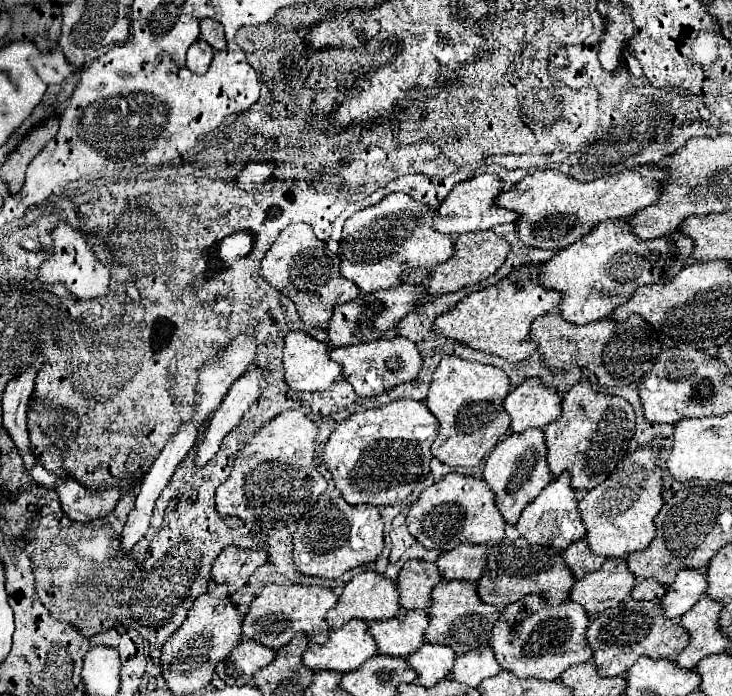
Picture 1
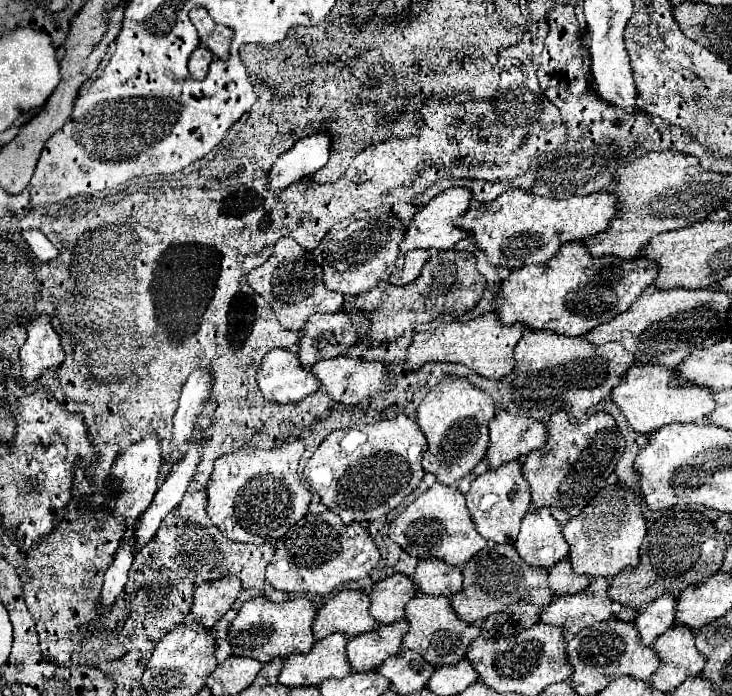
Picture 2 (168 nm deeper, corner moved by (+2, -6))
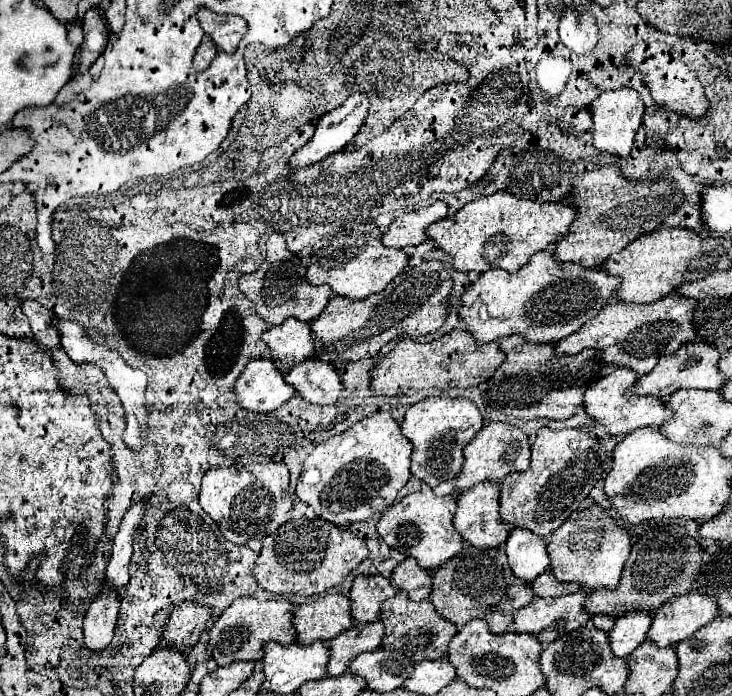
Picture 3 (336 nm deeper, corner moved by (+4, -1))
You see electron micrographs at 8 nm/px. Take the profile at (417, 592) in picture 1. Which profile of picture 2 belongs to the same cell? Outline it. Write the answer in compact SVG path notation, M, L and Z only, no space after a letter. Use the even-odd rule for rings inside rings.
M391 575L373 583L369 593L369 613L377 623L401 621L405 619L405 603L415 595L417 591L413 591L407 575Z

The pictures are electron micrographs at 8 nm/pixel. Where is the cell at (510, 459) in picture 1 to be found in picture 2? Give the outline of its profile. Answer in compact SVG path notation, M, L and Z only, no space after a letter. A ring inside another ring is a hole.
M507 463L497 471L485 471L477 477L465 495L471 519L481 537L493 543L513 543L519 535L519 525L525 513L531 509L529 503L529 483L521 479L521 463Z

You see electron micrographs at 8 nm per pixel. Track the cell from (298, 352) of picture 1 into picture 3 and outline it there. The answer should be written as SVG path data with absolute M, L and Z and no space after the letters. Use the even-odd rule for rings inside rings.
M271 358L251 360L235 382L235 392L239 406L253 412L275 410L295 394L295 390L287 386L285 374L271 362Z

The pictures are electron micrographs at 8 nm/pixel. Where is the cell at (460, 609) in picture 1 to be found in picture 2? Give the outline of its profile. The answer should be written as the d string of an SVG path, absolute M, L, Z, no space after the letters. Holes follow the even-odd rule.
M417 595L405 605L405 619L409 621L409 631L403 637L403 647L419 653L425 661L439 667L443 663L453 665L465 657L465 647L479 633L479 627L463 623L453 615L447 597L429 597Z

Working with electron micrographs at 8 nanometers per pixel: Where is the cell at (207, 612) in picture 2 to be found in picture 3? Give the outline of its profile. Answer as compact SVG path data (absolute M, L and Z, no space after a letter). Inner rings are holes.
M183 600L179 602L171 618L163 630L163 640L169 646L177 646L183 652L189 652L201 638L201 632L207 628L211 620L211 606L203 606L201 602Z

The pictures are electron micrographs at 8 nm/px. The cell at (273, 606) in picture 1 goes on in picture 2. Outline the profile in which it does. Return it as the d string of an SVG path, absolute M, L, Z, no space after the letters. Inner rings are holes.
M257 597L243 603L237 617L231 621L227 629L233 655L269 663L275 657L289 655L289 651L309 651L309 647L313 647L311 623L315 619L315 613L317 609L305 597L295 597L281 603L271 603L265 597Z

